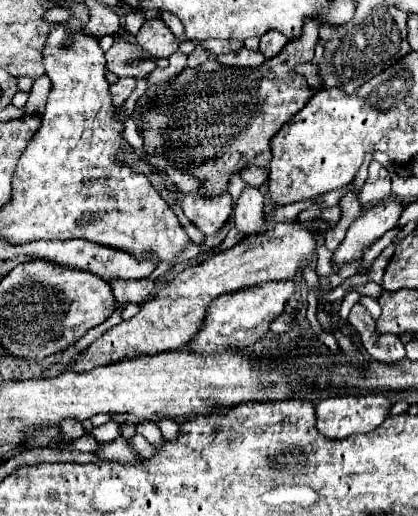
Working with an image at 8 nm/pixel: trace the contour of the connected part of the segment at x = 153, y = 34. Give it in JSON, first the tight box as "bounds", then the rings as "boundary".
{"bounds":[135,18,175,58],"boundary":[[[161,18],[145,22],[135,38],[151,58],[169,58],[175,52],[175,36]]]}

